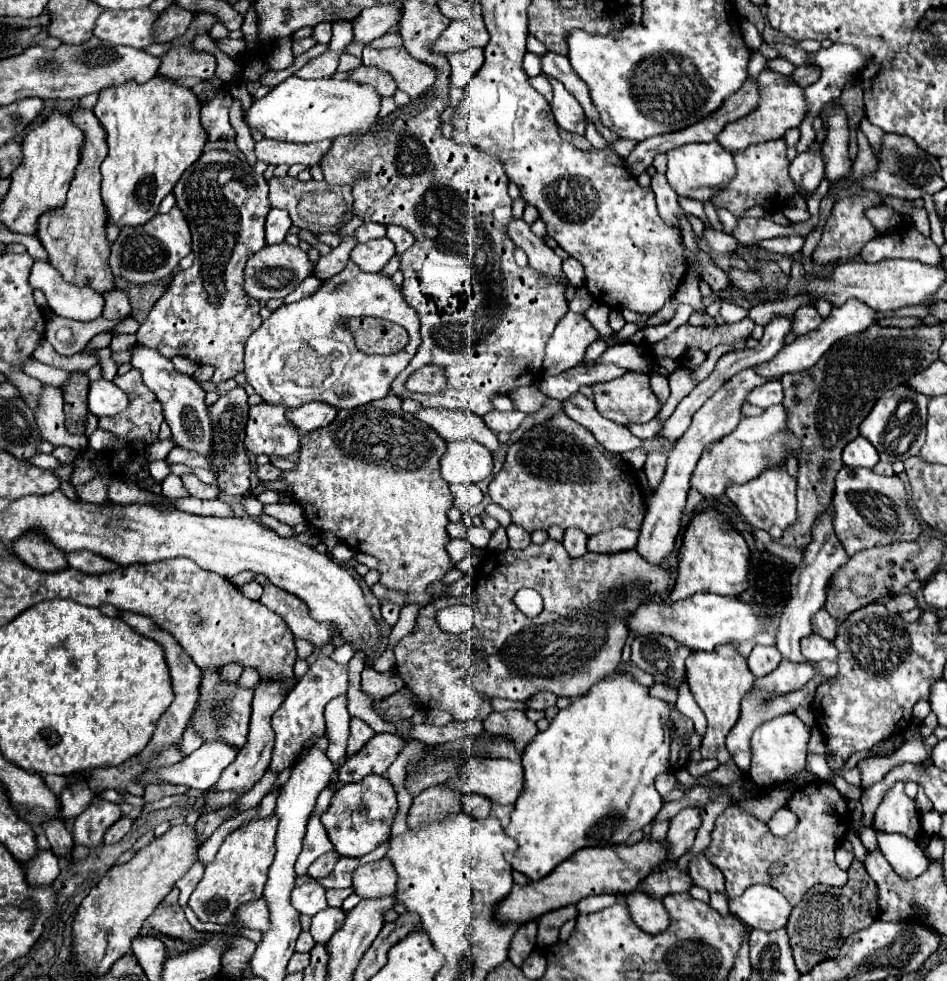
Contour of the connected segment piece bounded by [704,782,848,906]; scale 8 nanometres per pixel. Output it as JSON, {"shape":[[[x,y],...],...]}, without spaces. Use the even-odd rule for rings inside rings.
{"shape":[[[814,782],[804,788],[797,788],[784,806],[798,814],[798,826],[784,838],[774,836],[768,830],[766,822],[760,822],[756,816],[742,810],[738,804],[728,806],[716,818],[712,840],[704,854],[724,874],[728,898],[744,894],[744,890],[754,884],[770,884],[786,896],[790,906],[796,906],[804,892],[810,890],[814,884],[824,882],[836,886],[834,848],[848,828],[848,801],[832,782]],[[772,862],[784,864],[782,876],[768,876],[768,868]]]}

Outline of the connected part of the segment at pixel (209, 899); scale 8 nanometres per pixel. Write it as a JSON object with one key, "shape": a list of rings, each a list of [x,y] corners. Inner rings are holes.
{"shape":[[[268,816],[252,820],[246,826],[234,830],[230,836],[226,836],[214,862],[206,866],[200,884],[188,900],[188,906],[194,910],[198,920],[228,924],[228,920],[232,920],[232,912],[236,912],[240,904],[248,900],[258,900],[262,896],[264,884],[268,880],[268,868],[276,856],[276,830],[278,818]]]}

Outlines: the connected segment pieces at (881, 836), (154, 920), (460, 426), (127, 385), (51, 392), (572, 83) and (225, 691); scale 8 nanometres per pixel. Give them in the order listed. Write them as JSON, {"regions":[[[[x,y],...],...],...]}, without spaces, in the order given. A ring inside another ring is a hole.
{"regions":[[[[876,831],[876,838],[886,860],[900,876],[916,878],[928,868],[930,862],[924,856],[917,840],[902,834],[887,834],[879,831]]],[[[174,888],[158,904],[158,908],[154,910],[154,914],[148,918],[148,924],[154,930],[162,932],[162,934],[168,934],[168,936],[174,936],[174,938],[184,938],[184,940],[192,943],[209,938],[211,934],[203,933],[203,938],[197,939],[198,932],[188,924],[188,920],[184,916],[184,910],[178,904],[178,894],[180,894],[180,890]]],[[[422,408],[416,418],[428,424],[446,442],[476,440],[490,452],[500,448],[498,436],[484,424],[484,420],[472,412],[432,412],[432,408]]],[[[132,368],[130,372],[126,372],[124,376],[116,376],[114,378],[114,384],[118,388],[122,388],[128,398],[130,398],[130,406],[128,410],[117,414],[116,416],[110,416],[110,418],[100,418],[98,426],[116,436],[120,436],[124,442],[132,442],[132,440],[142,440],[146,444],[152,444],[158,436],[158,430],[160,430],[160,424],[164,422],[164,416],[162,416],[162,408],[160,408],[160,402],[156,400],[156,396],[152,394],[150,388],[146,388],[146,384],[142,382],[142,374],[140,370]]],[[[44,386],[40,406],[38,406],[38,414],[36,414],[36,424],[38,424],[44,440],[48,440],[54,446],[66,446],[66,448],[80,452],[88,444],[86,436],[68,434],[68,430],[64,428],[62,390],[58,390],[54,386]]],[[[546,52],[542,56],[542,70],[550,76],[554,76],[556,80],[560,80],[568,92],[574,94],[574,98],[582,104],[586,116],[596,124],[598,132],[606,138],[606,140],[616,140],[618,136],[612,136],[612,132],[608,132],[608,128],[604,128],[596,116],[596,108],[588,96],[588,88],[586,84],[576,76],[576,72],[572,72],[572,66],[568,64],[568,58],[562,56],[562,54],[556,54],[556,52]]],[[[216,668],[202,670],[200,682],[200,698],[196,702],[196,710],[190,718],[190,726],[194,732],[208,742],[224,742],[234,748],[242,748],[246,744],[248,734],[248,720],[250,720],[250,702],[252,702],[252,688],[238,688],[234,682],[224,682],[222,672]]]]}

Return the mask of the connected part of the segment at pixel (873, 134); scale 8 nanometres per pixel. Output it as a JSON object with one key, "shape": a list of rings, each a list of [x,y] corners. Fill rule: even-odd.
{"shape":[[[862,118],[860,128],[862,128],[862,132],[866,134],[866,138],[868,138],[868,142],[870,142],[872,150],[878,150],[878,148],[880,148],[880,140],[882,140],[882,134],[884,134],[884,132],[882,132],[880,128],[876,128],[874,124],[870,124],[870,120],[868,120],[868,118]]]}

